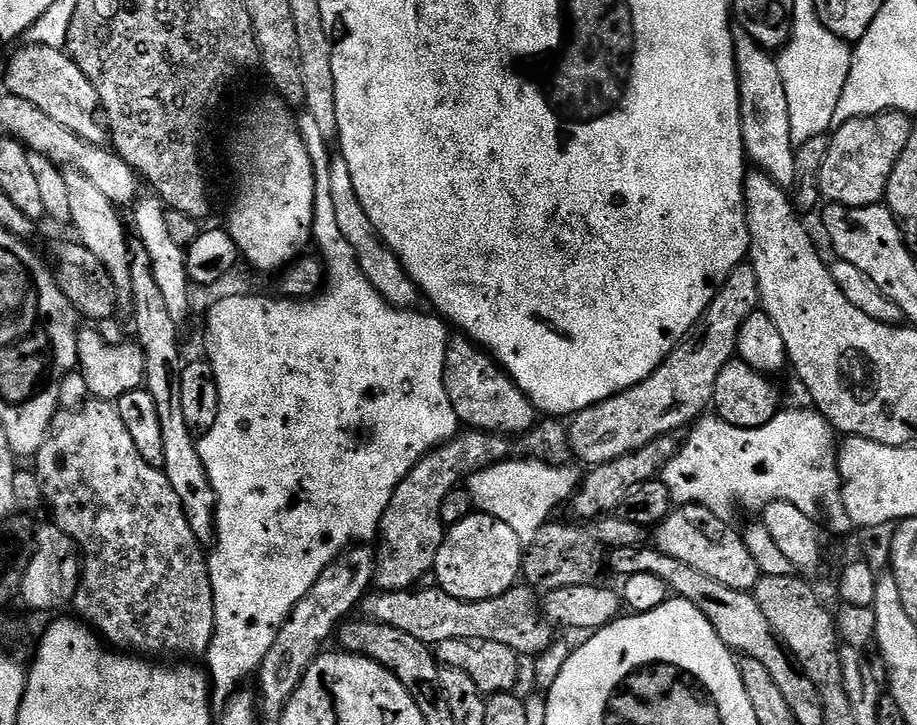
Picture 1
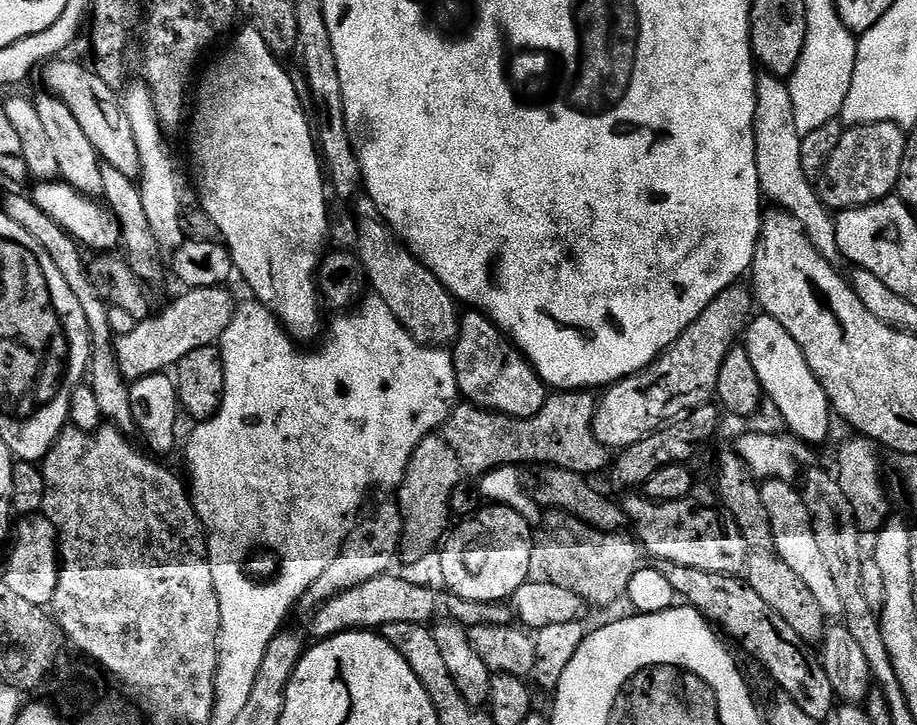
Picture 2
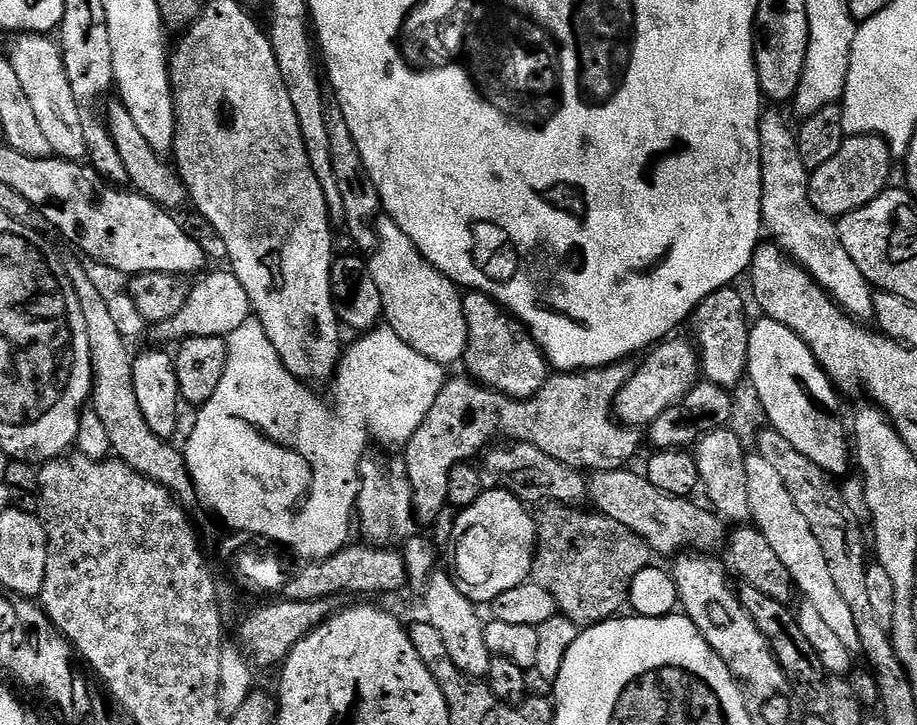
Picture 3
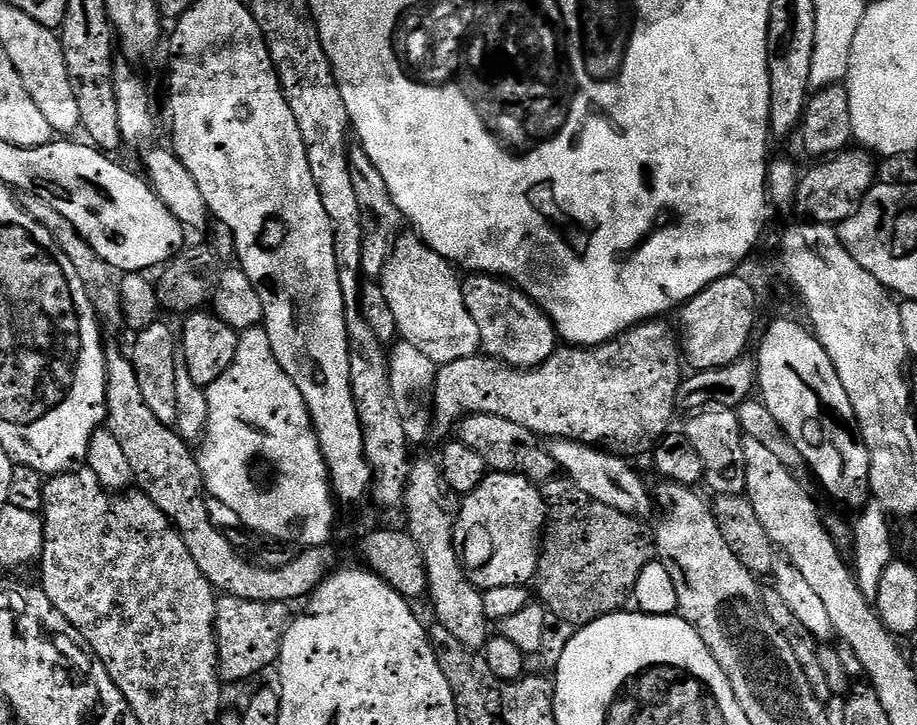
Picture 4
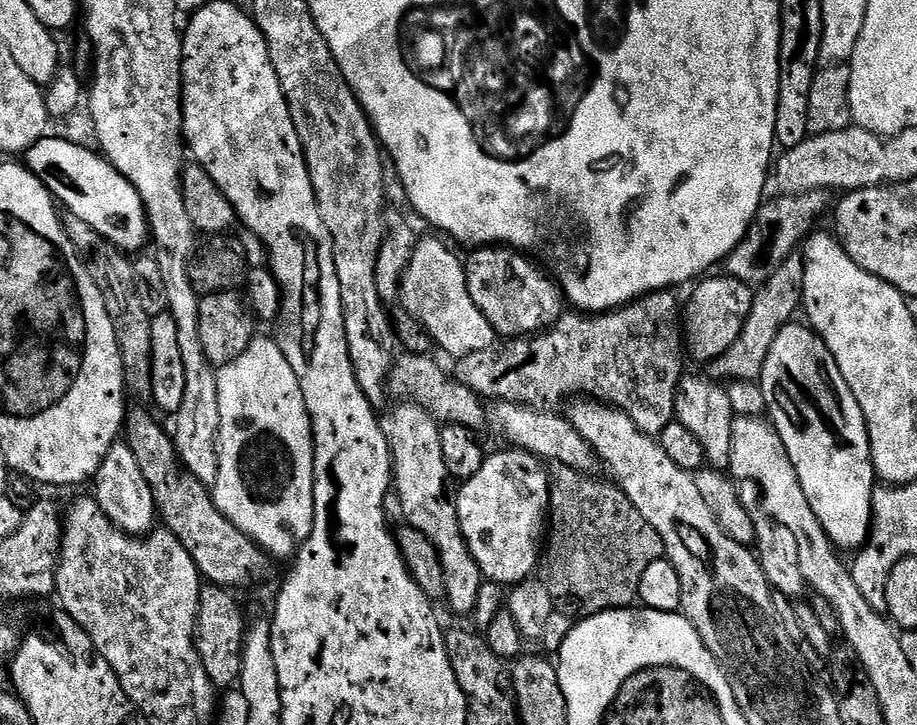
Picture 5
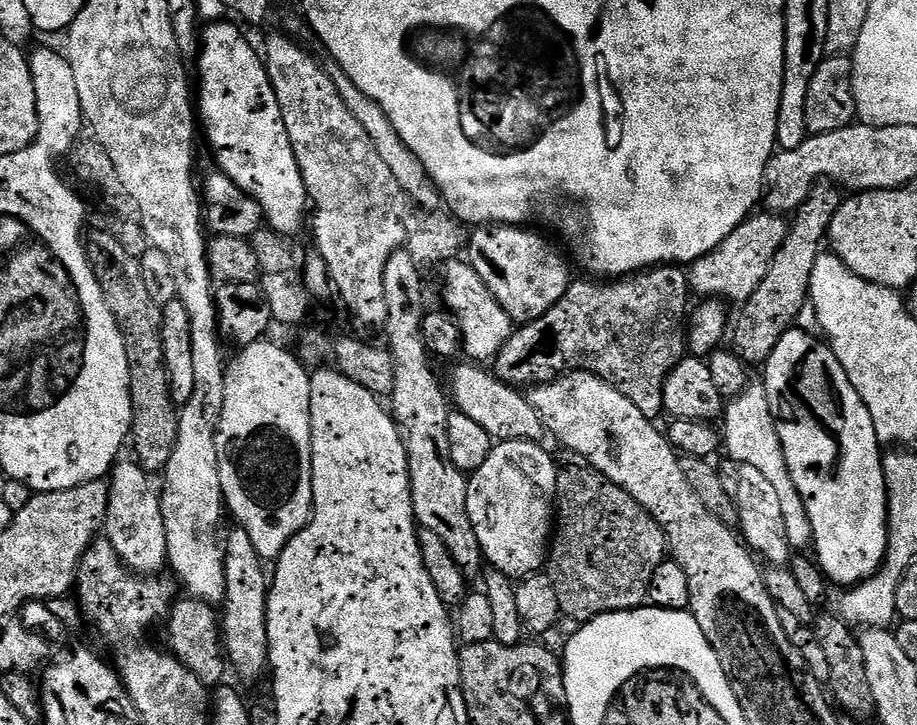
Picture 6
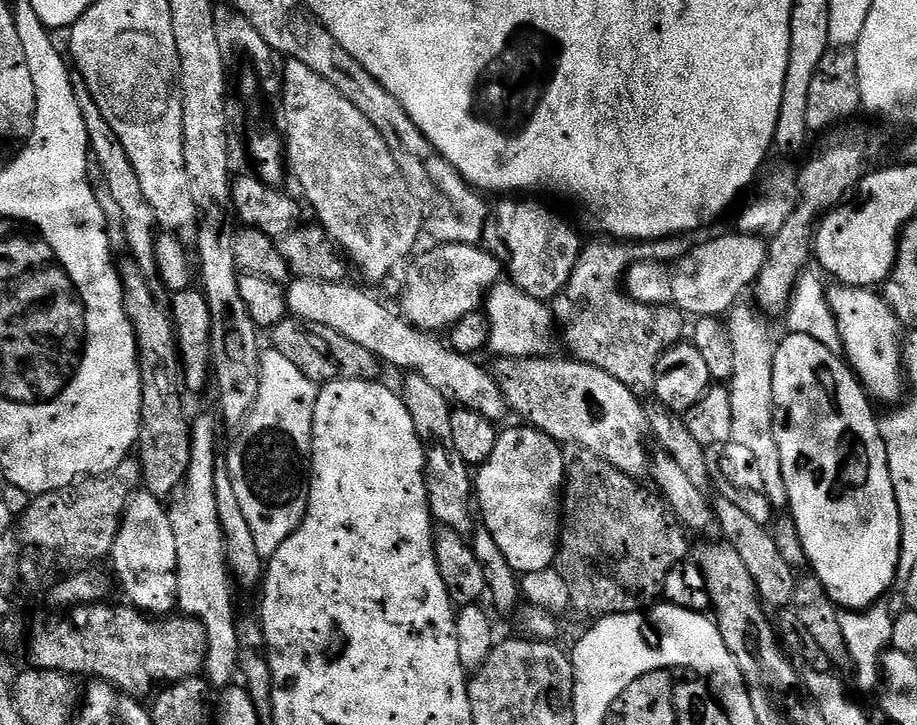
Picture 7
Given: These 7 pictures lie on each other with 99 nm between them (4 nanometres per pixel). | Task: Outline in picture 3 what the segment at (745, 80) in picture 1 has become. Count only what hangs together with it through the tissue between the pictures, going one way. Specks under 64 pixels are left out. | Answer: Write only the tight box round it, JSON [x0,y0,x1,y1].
[760,111,874,317]

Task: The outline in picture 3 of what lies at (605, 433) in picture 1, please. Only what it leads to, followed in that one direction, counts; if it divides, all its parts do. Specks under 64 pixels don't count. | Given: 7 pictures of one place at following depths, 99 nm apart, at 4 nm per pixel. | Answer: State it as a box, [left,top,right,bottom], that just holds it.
[614,338,701,430]

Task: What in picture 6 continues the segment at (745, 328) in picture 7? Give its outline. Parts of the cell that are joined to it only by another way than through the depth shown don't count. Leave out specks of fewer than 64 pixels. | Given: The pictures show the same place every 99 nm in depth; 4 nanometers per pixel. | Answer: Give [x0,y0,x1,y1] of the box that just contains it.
[722,382,812,550]

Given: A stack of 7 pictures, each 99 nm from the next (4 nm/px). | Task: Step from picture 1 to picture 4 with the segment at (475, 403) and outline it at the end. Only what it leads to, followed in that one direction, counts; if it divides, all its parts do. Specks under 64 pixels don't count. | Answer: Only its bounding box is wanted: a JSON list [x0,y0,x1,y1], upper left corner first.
[462,274,558,370]

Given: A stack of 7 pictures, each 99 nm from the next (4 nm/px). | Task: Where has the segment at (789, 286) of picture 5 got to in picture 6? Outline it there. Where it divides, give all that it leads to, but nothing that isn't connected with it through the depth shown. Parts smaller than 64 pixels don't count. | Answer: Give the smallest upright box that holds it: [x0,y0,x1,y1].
[731,186,842,366]

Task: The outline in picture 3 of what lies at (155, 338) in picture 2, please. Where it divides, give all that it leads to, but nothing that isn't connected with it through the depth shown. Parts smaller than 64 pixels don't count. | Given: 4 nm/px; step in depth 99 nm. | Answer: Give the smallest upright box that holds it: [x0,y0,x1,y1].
[154,270,253,342]

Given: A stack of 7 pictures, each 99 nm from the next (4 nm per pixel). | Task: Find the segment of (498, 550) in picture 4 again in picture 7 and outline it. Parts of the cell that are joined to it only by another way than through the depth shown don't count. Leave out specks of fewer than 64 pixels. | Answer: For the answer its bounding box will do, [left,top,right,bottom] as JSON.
[474,426,564,574]

